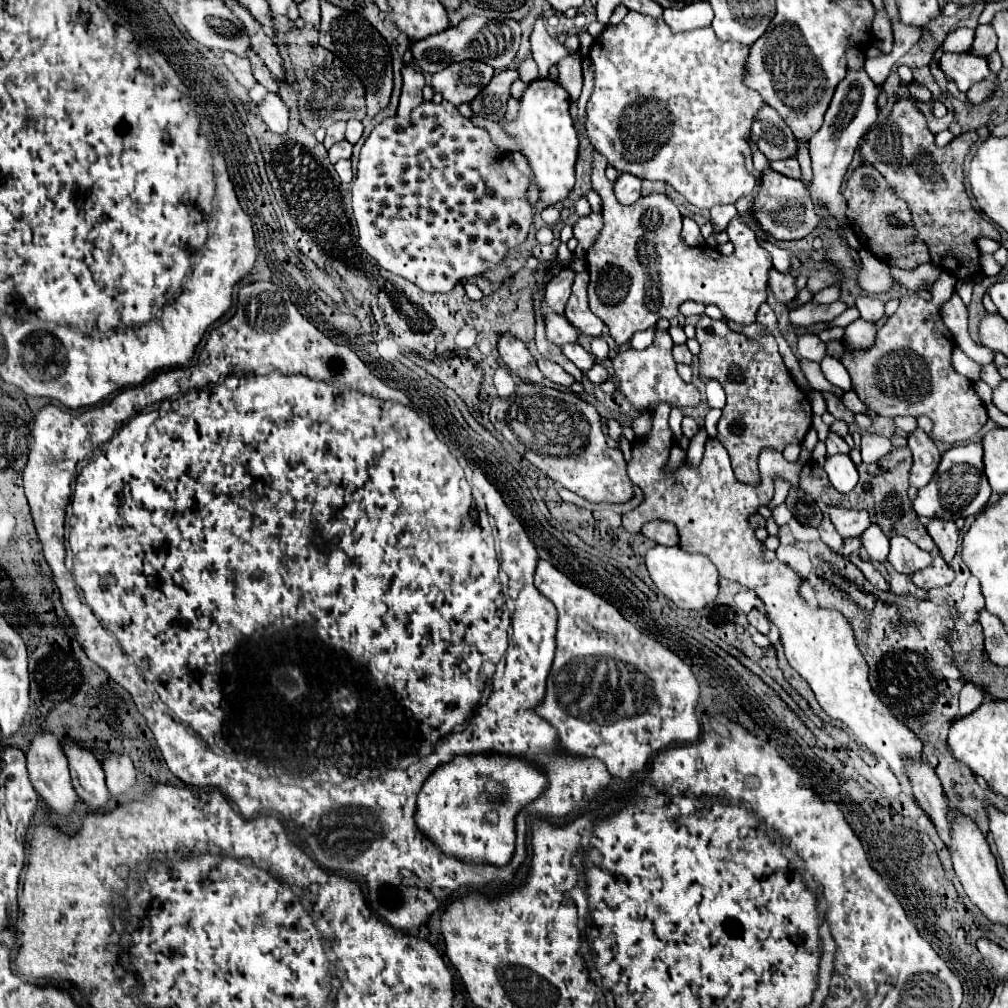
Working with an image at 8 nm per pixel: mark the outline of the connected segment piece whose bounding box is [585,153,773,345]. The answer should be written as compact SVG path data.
M595 153L593 161L593 189L603 199L603 229L595 241L595 245L587 253L587 267L591 275L589 283L589 307L591 311L601 317L601 321L609 327L611 337L623 345L629 343L637 331L653 327L661 317L675 317L679 313L679 305L683 301L699 301L699 303L713 303L717 305L725 317L741 323L751 325L755 321L757 309L761 303L767 301L767 275L773 267L771 255L759 247L755 239L755 231L742 219L733 218L726 228L730 241L734 245L733 255L723 255L711 247L687 247L679 233L681 233L681 213L673 205L667 195L651 193L641 197L633 205L621 205L613 195L613 185L605 177L607 161Z

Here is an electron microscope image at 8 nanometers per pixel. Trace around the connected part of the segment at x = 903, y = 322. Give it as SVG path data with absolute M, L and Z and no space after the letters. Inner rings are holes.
M943 271L931 291L931 301L905 295L899 309L877 331L873 347L859 351L845 347L841 355L841 363L851 377L851 389L871 411L883 417L927 415L935 423L931 437L941 443L967 441L987 421L987 409L975 393L973 383L951 365L955 341L941 319L941 307L951 299L955 283L957 279Z

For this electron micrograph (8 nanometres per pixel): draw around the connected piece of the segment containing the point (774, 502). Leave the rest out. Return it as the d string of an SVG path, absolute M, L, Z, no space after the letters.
M775 479L775 494L769 505L770 511L773 511L777 505L785 502L789 493L789 483L785 479Z

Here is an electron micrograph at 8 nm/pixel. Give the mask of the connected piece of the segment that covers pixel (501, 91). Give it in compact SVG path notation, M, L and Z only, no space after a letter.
M505 69L501 73L497 73L491 83L471 101L471 107L475 111L475 115L481 115L489 121L503 121L505 111L507 111L507 101L511 97L509 89L511 83L519 79L517 69Z

